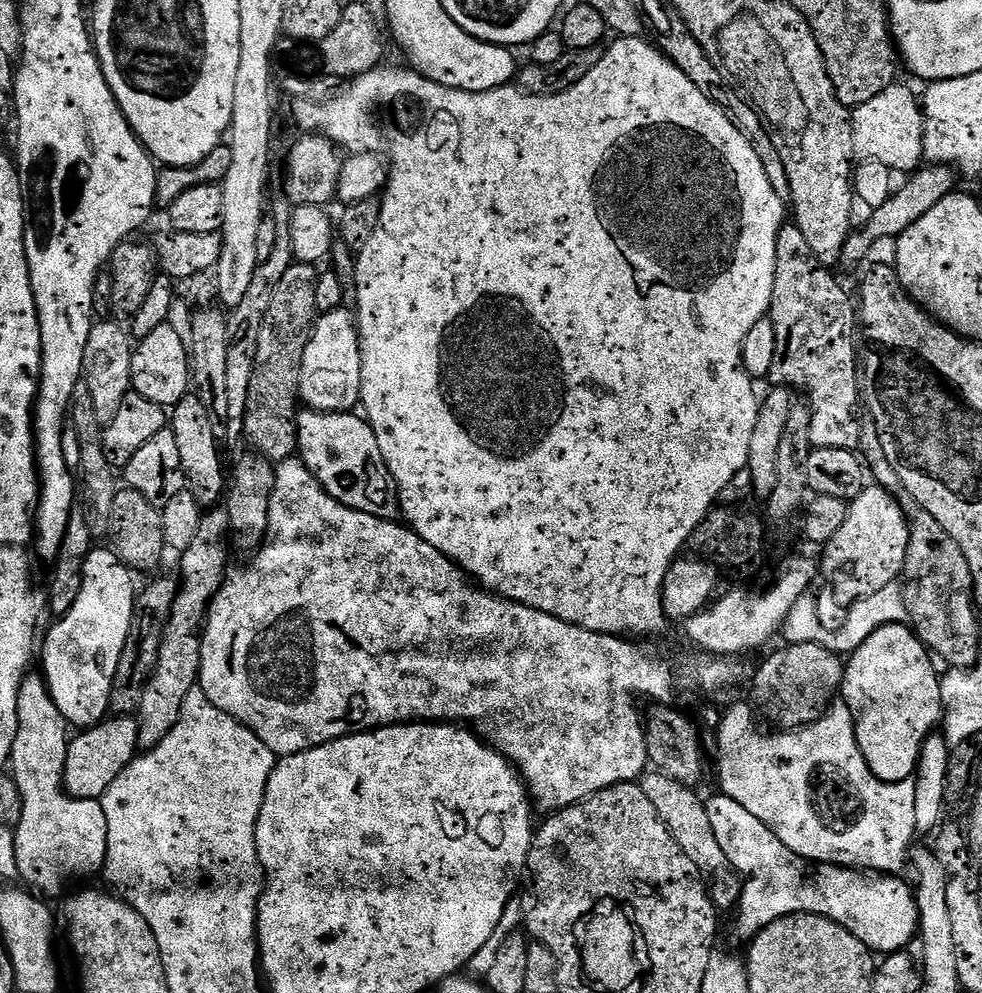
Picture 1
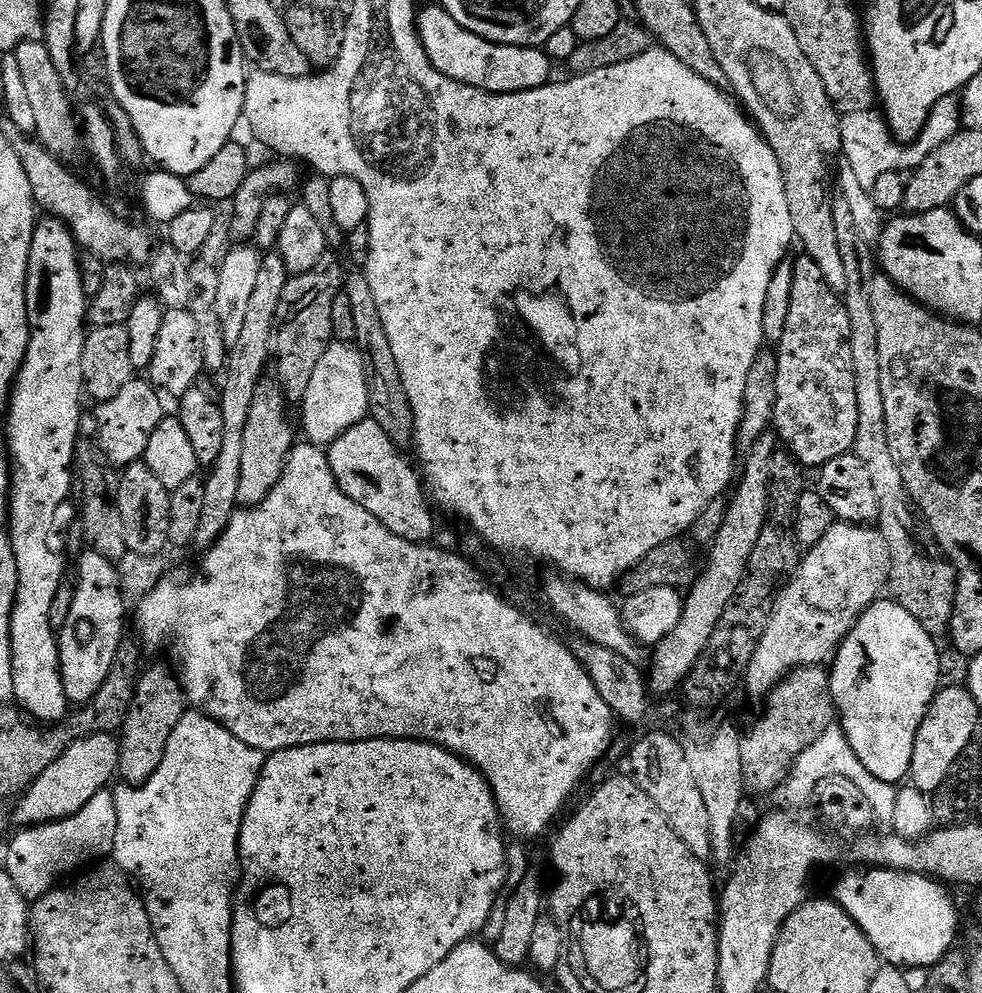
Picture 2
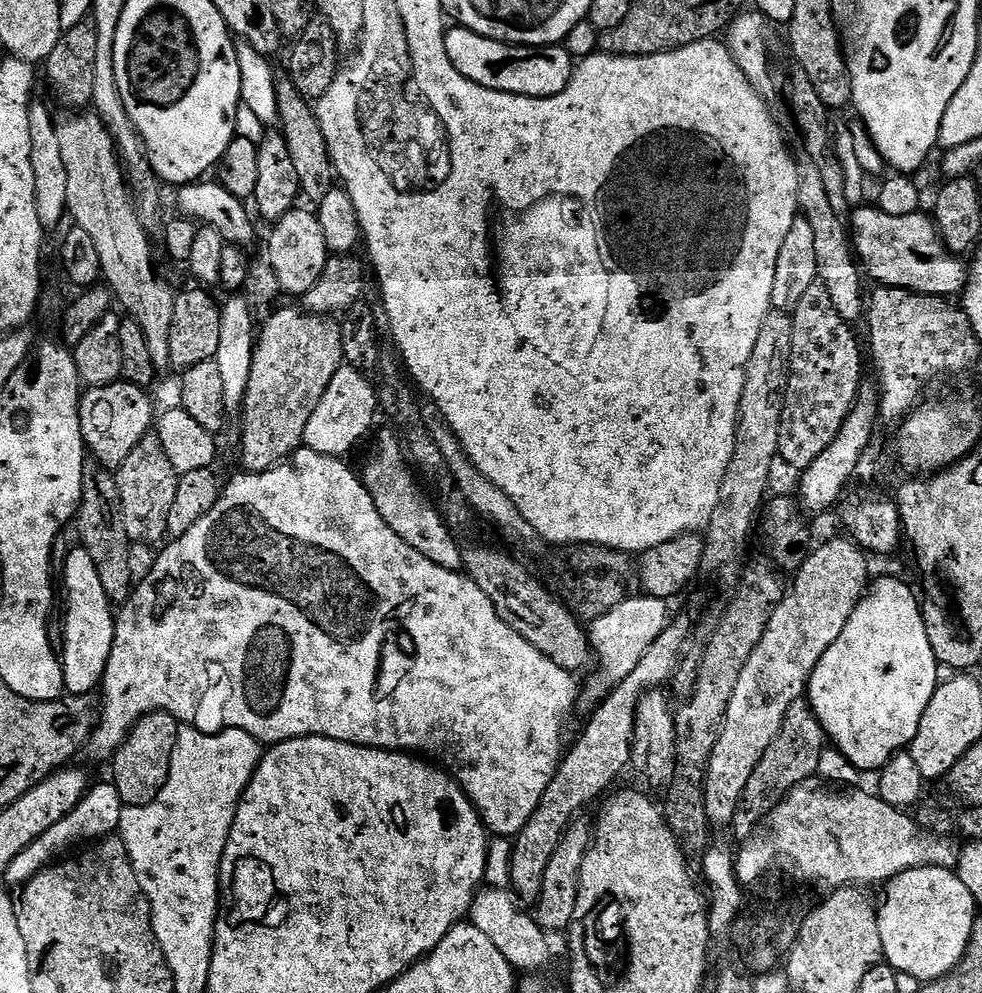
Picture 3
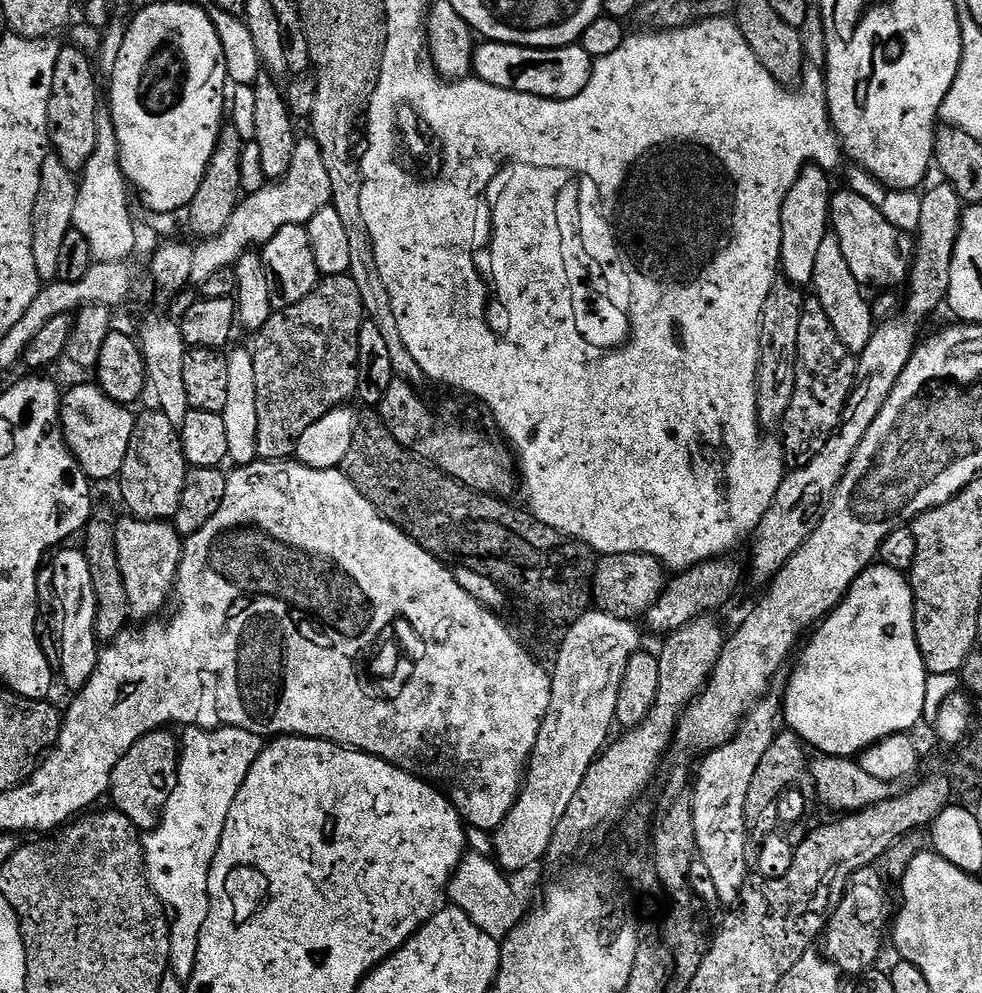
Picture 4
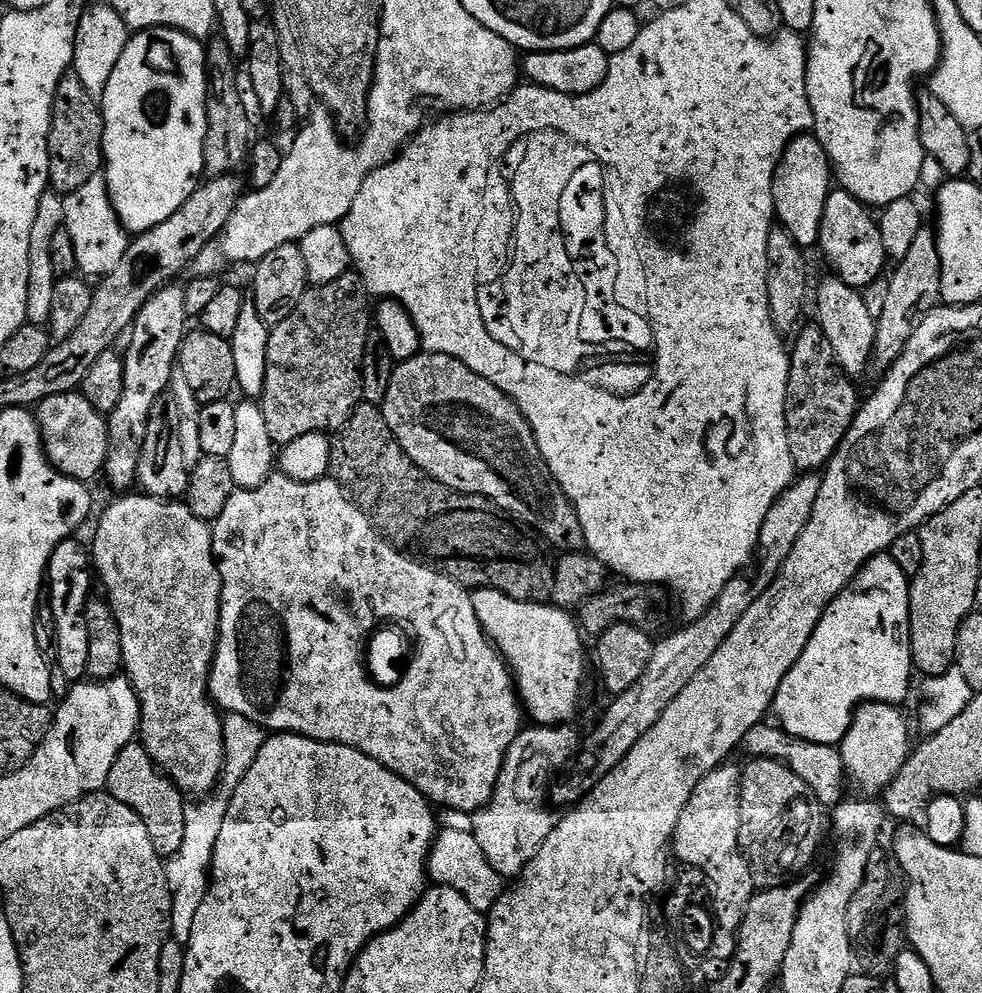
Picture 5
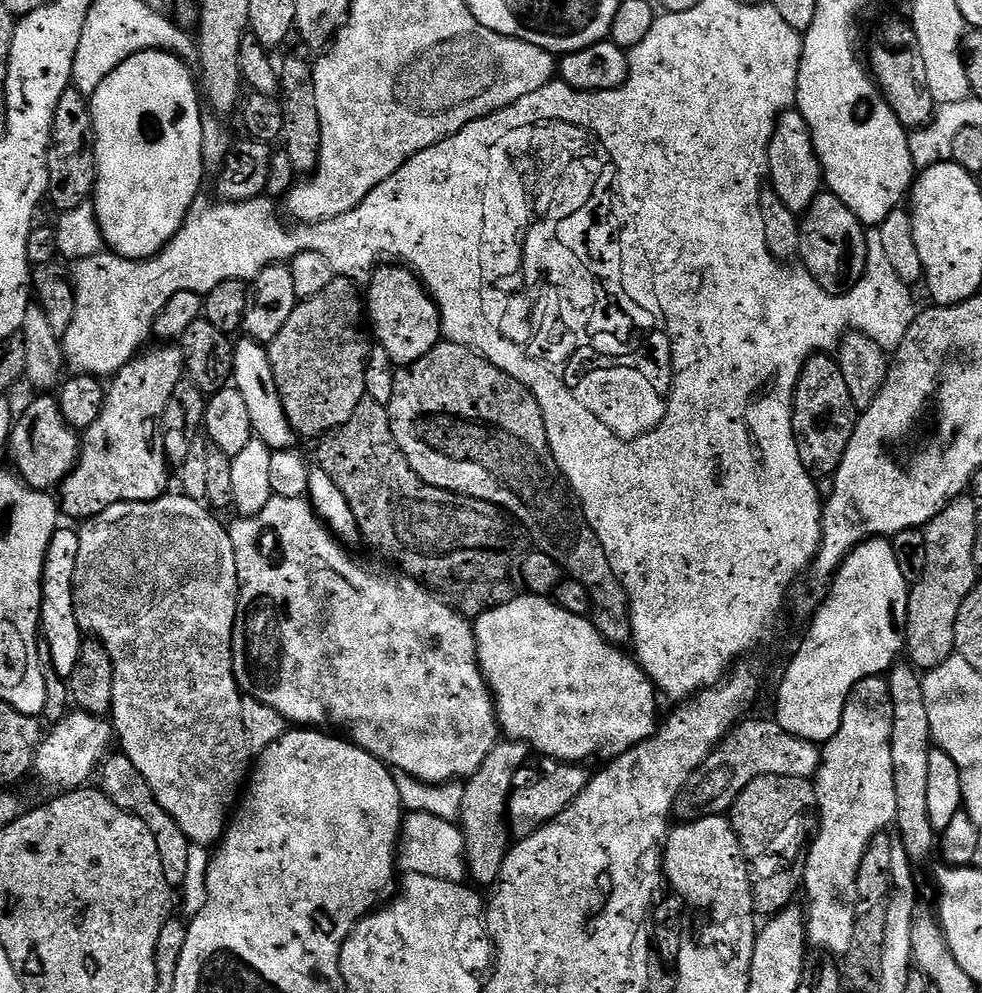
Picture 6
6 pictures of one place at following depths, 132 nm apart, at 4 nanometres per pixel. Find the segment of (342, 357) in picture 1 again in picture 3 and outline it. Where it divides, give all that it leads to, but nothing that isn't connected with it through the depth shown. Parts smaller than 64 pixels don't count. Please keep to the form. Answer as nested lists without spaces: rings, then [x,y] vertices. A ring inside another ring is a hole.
[[[342,366],[334,378],[330,378],[330,386],[326,386],[326,394],[322,394],[322,402],[310,414],[310,422],[306,422],[306,434],[303,447],[327,456],[347,457],[347,452],[367,434],[373,431],[372,423],[378,417],[378,392],[367,375],[357,368]]]

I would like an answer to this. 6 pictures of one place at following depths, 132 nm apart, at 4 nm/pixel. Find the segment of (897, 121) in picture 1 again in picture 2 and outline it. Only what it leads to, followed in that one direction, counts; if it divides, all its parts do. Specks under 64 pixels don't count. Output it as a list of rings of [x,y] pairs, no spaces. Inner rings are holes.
[[[955,95],[947,96],[938,101],[930,110],[928,120],[922,126],[919,136],[914,142],[894,142],[894,137],[888,131],[888,121],[884,119],[879,111],[871,110],[864,113],[846,113],[840,117],[840,152],[852,171],[858,187],[864,194],[871,193],[874,182],[882,178],[887,172],[898,172],[901,174],[911,173],[917,168],[942,142],[950,142],[954,134],[961,131],[962,113],[959,99]]]

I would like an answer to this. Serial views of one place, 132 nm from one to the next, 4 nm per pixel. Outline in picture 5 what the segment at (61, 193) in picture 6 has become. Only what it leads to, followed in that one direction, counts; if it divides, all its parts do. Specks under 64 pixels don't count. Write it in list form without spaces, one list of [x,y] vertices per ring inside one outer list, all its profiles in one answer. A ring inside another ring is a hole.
[[[75,74],[64,76],[62,82],[58,82],[52,107],[48,149],[48,183],[51,191],[58,192],[63,197],[81,189],[90,178],[101,173],[104,167],[104,114],[101,105],[94,98],[90,98],[86,86],[82,86]]]

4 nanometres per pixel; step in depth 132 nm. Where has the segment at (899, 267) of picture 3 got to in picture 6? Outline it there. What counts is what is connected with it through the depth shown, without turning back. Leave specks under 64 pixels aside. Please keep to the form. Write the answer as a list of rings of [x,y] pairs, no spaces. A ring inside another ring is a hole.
[[[820,191],[802,214],[799,259],[818,286],[835,296],[844,295],[862,278],[868,261],[868,232],[834,193]]]

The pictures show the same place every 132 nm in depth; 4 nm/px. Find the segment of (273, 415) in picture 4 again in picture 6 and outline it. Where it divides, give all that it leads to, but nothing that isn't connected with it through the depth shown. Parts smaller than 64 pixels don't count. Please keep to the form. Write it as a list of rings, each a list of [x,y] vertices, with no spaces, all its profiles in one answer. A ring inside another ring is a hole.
[[[337,276],[322,294],[300,300],[267,350],[270,366],[274,366],[282,410],[286,410],[286,418],[297,437],[319,438],[350,422],[354,410],[366,398],[366,362],[370,351],[366,300],[361,285]]]

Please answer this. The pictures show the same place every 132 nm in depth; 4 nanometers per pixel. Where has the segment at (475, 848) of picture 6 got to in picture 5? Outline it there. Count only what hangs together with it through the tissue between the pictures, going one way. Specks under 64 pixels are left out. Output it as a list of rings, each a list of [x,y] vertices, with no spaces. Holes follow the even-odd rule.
[[[528,726],[514,738],[498,774],[498,782],[490,802],[473,815],[471,832],[482,846],[487,862],[490,862],[490,866],[503,878],[519,877],[538,854],[538,850],[542,850],[546,838],[550,838],[550,834],[556,829],[558,820],[555,815],[552,817],[550,785],[557,773],[568,767],[581,748],[580,736],[572,726]]]

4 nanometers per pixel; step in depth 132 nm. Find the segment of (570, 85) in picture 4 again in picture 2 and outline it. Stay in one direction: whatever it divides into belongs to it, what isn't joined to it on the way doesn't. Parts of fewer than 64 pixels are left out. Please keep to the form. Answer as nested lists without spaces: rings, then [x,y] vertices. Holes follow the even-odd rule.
[[[439,3],[421,7],[418,12],[420,41],[426,50],[426,58],[446,78],[454,78],[454,82],[462,82],[466,86],[481,88],[483,92],[498,94],[514,94],[541,88],[553,79],[553,61],[544,53],[543,47],[523,48],[513,44],[496,44],[492,40],[482,38],[470,30],[466,30]]]

